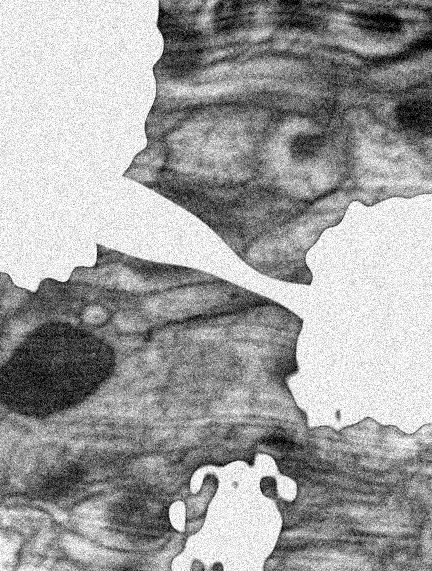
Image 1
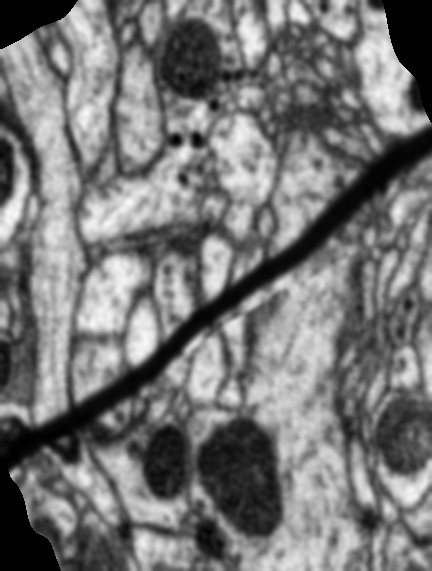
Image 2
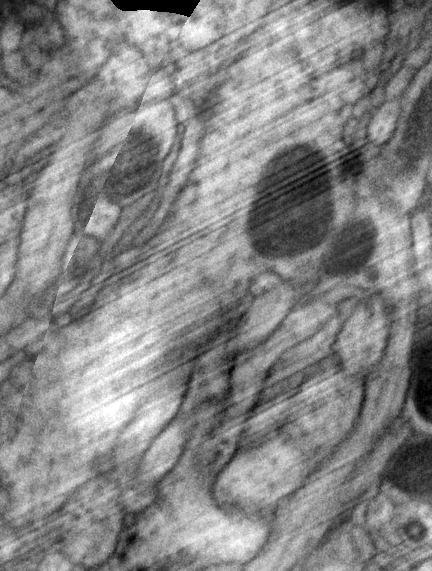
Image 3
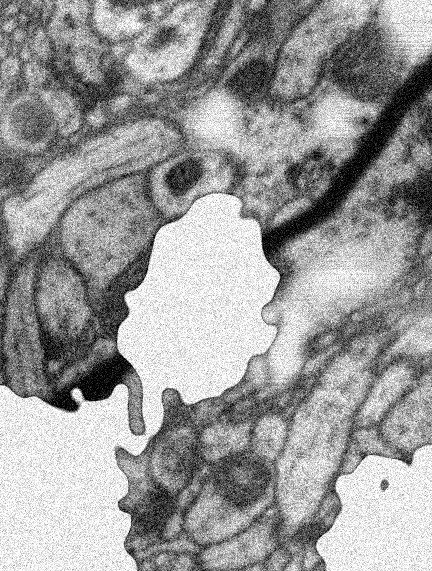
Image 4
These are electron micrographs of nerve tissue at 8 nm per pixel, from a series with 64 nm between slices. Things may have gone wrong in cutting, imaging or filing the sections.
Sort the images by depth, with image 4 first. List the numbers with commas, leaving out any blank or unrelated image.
4, 1, 3, 2

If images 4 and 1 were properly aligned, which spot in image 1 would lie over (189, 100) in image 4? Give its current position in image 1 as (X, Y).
(363, 84)

